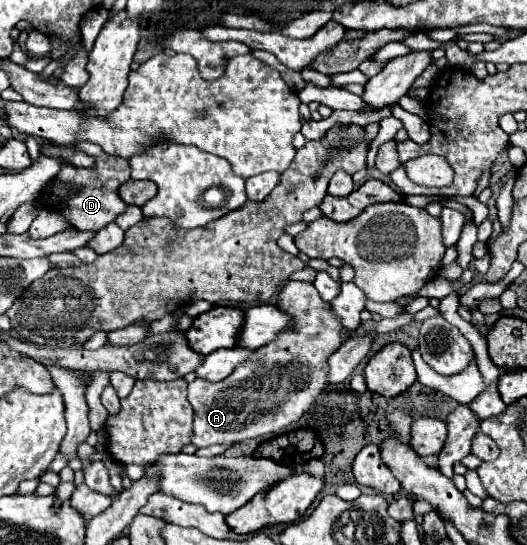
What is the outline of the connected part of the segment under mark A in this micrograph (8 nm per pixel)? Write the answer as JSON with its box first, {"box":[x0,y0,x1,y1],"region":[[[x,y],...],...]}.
{"box":[188,281,342,447],"region":[[[288,281],[278,295],[278,307],[294,317],[294,327],[282,331],[272,343],[260,347],[250,361],[238,365],[230,377],[220,383],[210,383],[204,379],[194,379],[188,385],[188,401],[194,409],[194,427],[190,441],[196,447],[210,447],[210,445],[234,445],[246,439],[260,437],[264,433],[274,433],[290,423],[298,421],[314,403],[318,393],[326,387],[328,365],[326,359],[332,351],[336,351],[340,341],[342,325],[330,313],[330,305],[320,299],[316,287],[306,281]]]}

